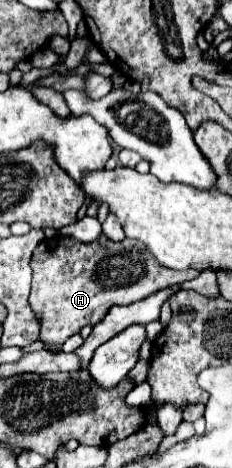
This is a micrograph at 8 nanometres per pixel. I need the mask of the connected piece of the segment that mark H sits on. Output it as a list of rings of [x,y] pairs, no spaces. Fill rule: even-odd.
[[[101,235],[97,241],[91,243],[79,243],[71,237],[53,237],[45,239],[43,243],[37,245],[33,251],[31,259],[31,269],[33,269],[33,283],[31,283],[31,295],[29,295],[29,305],[33,313],[37,313],[37,319],[41,321],[41,337],[39,341],[45,343],[47,351],[57,351],[71,335],[79,333],[81,327],[85,325],[95,325],[99,323],[109,307],[117,305],[129,305],[137,299],[143,299],[145,295],[151,295],[155,291],[161,291],[165,287],[181,285],[187,279],[195,279],[197,271],[173,271],[161,267],[155,257],[137,241],[125,239],[123,243],[113,243],[105,235]]]

